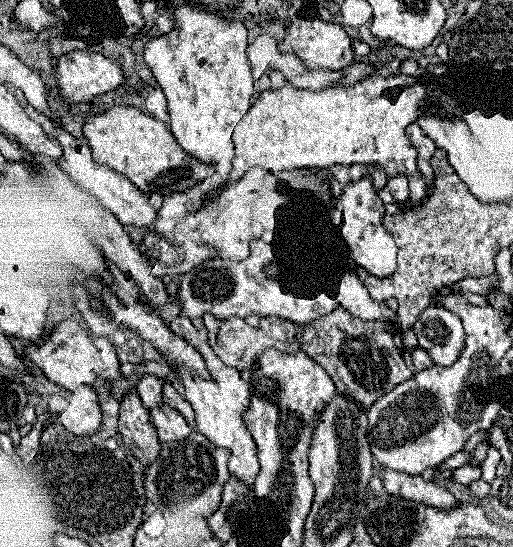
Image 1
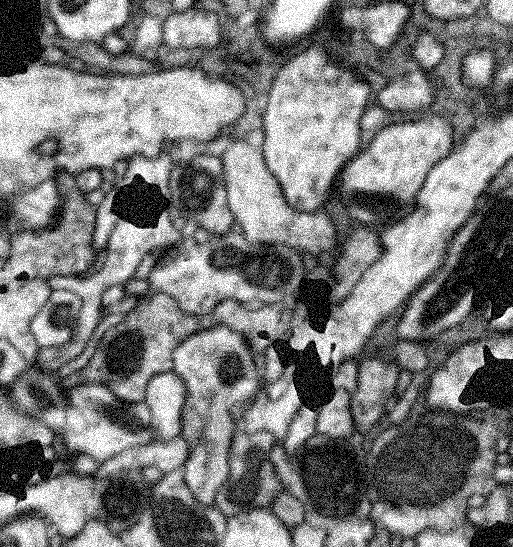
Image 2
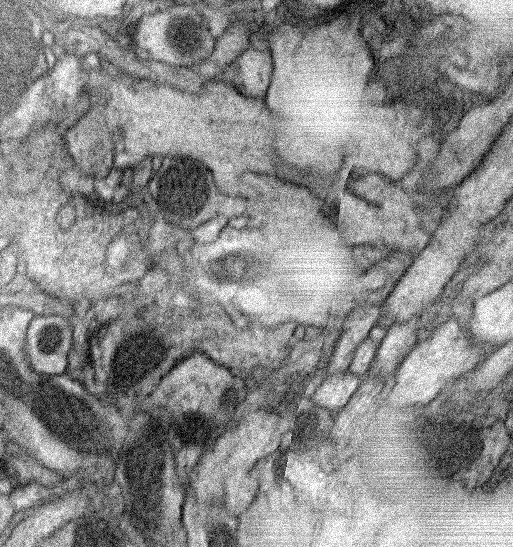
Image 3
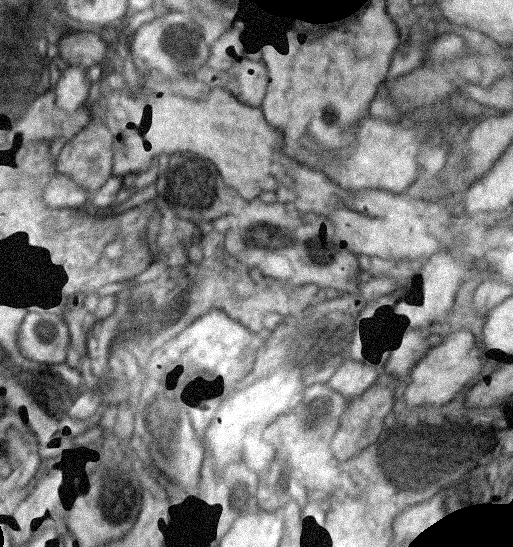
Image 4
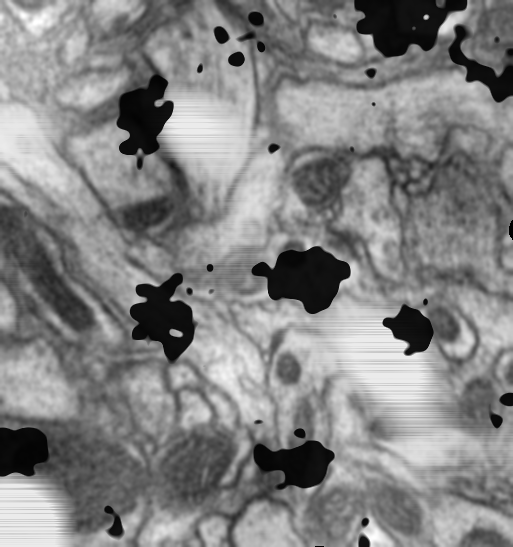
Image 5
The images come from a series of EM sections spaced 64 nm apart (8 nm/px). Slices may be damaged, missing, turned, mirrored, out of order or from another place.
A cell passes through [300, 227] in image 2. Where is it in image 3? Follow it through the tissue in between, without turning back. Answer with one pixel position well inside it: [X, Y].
[291, 217]

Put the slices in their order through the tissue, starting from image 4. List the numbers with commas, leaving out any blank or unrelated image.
4, 3, 1, 5, 2

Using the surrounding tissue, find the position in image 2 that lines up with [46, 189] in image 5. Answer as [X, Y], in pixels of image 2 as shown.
[473, 179]

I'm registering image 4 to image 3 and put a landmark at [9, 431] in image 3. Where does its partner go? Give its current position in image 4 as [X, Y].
[9, 416]

